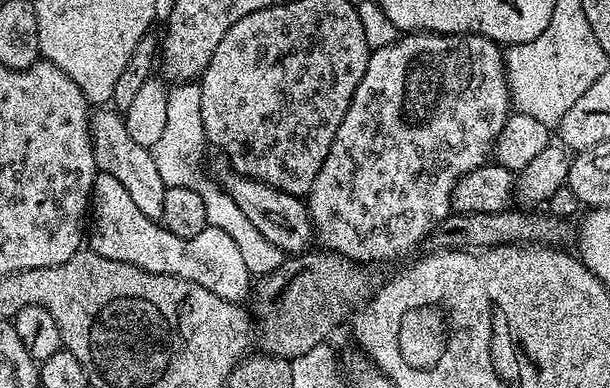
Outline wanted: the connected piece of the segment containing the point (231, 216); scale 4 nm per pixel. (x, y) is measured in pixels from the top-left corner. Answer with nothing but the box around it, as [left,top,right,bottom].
[150,83,285,276]

